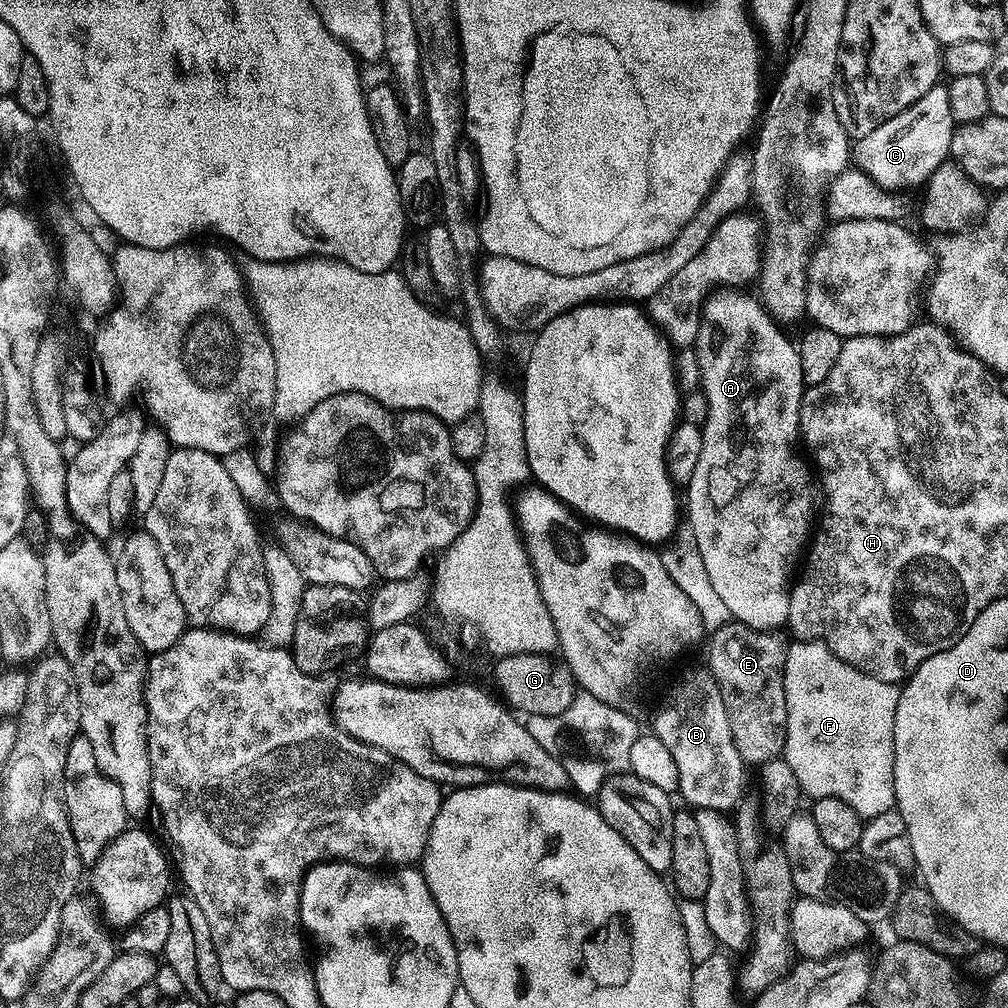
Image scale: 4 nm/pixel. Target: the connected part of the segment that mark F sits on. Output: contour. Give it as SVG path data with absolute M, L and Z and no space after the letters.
M810 640L788 644L786 666L786 742L782 759L794 770L805 797L842 798L858 810L864 821L878 818L896 807L894 794L894 710L898 710L900 688L882 682L838 658L826 645Z

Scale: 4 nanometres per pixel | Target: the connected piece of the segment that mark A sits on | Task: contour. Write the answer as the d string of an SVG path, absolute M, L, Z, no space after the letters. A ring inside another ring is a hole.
M728 290L713 291L705 299L703 324L694 345L696 364L700 367L699 387L706 394L708 417L702 425L702 455L686 486L686 524L694 530L694 542L698 542L698 554L702 554L706 575L710 577L714 591L722 598L726 610L730 610L732 620L751 628L780 630L787 625L790 610L788 575L792 572L792 563L801 559L802 549L809 543L810 529L814 524L814 476L809 465L804 465L796 457L796 444L798 448L801 439L800 403L806 387L802 378L802 358L799 347L788 341L784 333L787 331L769 318L768 311L755 295L724 291ZM720 432L732 432L733 438L740 444L748 440L748 448L720 448L716 441Z

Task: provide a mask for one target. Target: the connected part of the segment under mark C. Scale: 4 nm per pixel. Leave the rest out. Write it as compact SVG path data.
M937 86L906 110L896 112L894 118L882 122L866 138L855 141L850 156L855 167L866 173L878 186L893 194L903 188L916 188L928 183L930 174L949 159L954 121L950 114L950 98L947 87Z

